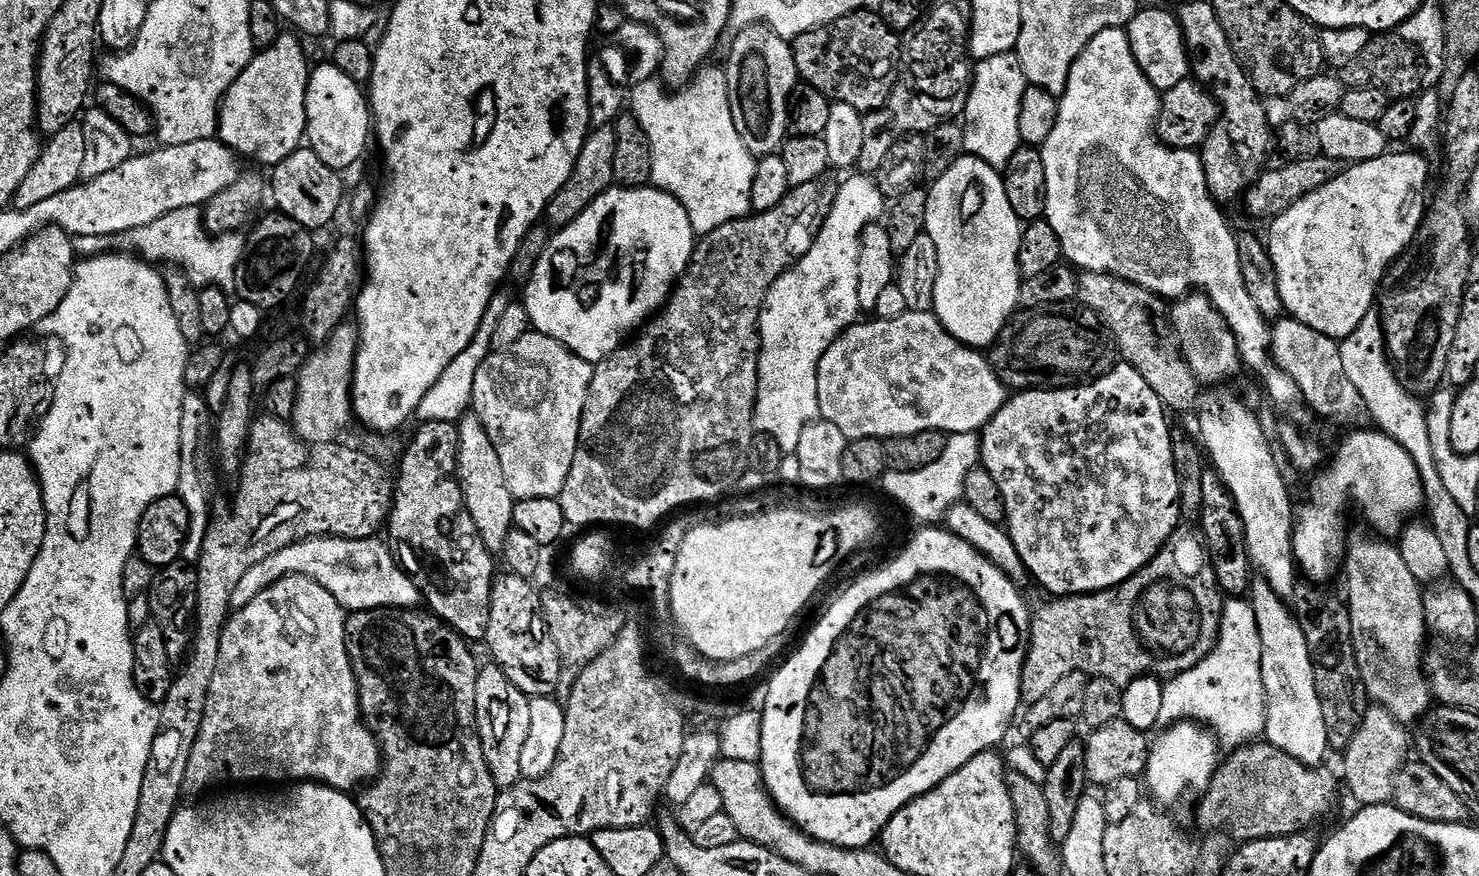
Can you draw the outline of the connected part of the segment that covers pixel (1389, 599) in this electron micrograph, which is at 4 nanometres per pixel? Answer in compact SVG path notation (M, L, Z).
M1372 536L1349 539L1342 564L1343 571L1348 571L1346 603L1352 623L1352 645L1367 699L1388 711L1401 725L1415 725L1434 704L1429 677L1422 664L1416 661L1420 655L1420 659L1425 655L1424 636L1429 635L1428 625L1424 623L1424 592L1420 581L1410 574L1410 566L1402 562L1399 547L1387 539Z

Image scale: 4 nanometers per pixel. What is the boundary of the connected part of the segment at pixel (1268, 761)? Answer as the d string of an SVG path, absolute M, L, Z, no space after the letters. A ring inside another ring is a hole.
M1253 742L1243 745L1231 753L1232 756L1223 761L1220 767L1216 769L1216 773L1211 778L1211 781L1203 793L1204 801L1200 804L1200 820L1208 828L1220 828L1225 824L1234 835L1237 836L1237 841L1247 842L1249 840L1265 840L1266 838L1278 838L1279 836L1295 836L1297 832L1308 832L1311 829L1311 824L1315 820L1320 820L1328 812L1328 807L1332 804L1332 799L1336 796L1336 784L1332 781L1332 776L1328 772L1323 772L1325 769L1320 766L1309 766L1298 762L1294 758L1290 758L1290 754L1286 754L1282 750L1275 748L1273 744L1267 742Z

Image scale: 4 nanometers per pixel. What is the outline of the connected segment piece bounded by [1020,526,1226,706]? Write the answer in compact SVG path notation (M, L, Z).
M1181 526L1173 532L1150 563L1142 570L1138 570L1126 582L1122 582L1113 588L1107 588L1101 592L1089 592L1082 596L1061 596L1059 598L1049 599L1049 604L1044 604L1040 609L1035 609L1032 616L1032 633L1028 636L1028 653L1024 659L1022 666L1022 674L1020 675L1020 702L1021 705L1027 706L1038 702L1045 694L1050 694L1050 690L1054 690L1054 686L1058 686L1058 682L1062 682L1062 678L1066 678L1066 674L1074 674L1080 672L1086 677L1101 676L1110 682L1118 685L1126 685L1134 682L1140 676L1153 675L1157 678L1171 678L1182 674L1186 670L1190 670L1194 666L1198 666L1198 662L1202 662L1202 658L1206 658L1206 654L1210 654L1210 650L1216 645L1216 639L1220 636L1220 618L1226 603L1225 597L1218 586L1218 578L1214 574L1214 566L1212 565L1212 554L1208 551L1205 541L1202 539L1201 533L1196 532L1192 526Z

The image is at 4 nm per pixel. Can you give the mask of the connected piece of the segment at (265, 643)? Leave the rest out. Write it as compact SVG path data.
M287 576L274 582L274 586L262 590L262 594L245 608L235 609L224 625L218 670L214 670L214 682L210 682L210 694L206 698L206 714L198 730L198 742L194 742L194 750L190 750L190 766L186 766L184 792L204 792L215 784L228 784L231 780L245 780L248 784L255 780L292 780L288 782L315 782L326 788L351 793L375 781L381 767L380 741L373 736L360 714L360 686L352 669L352 659L346 650L346 609L336 601L334 594L305 576Z

